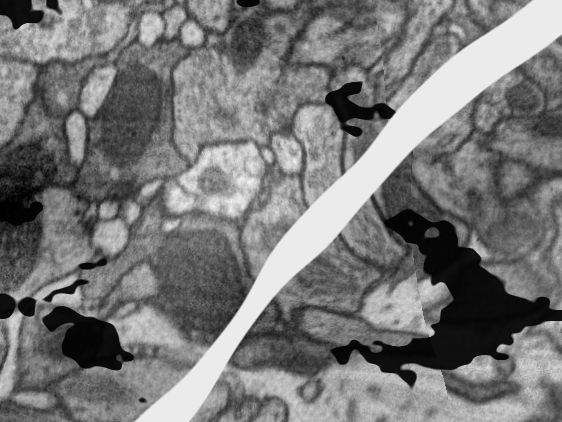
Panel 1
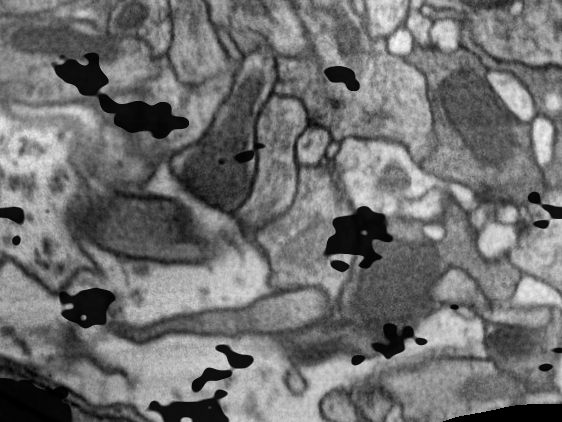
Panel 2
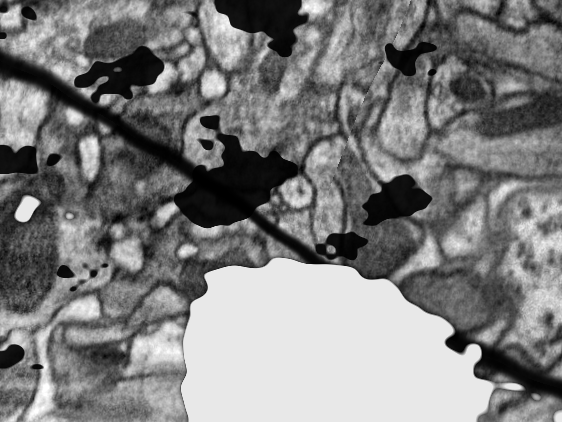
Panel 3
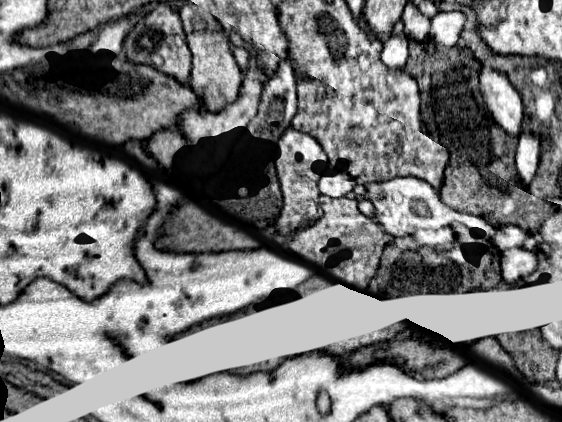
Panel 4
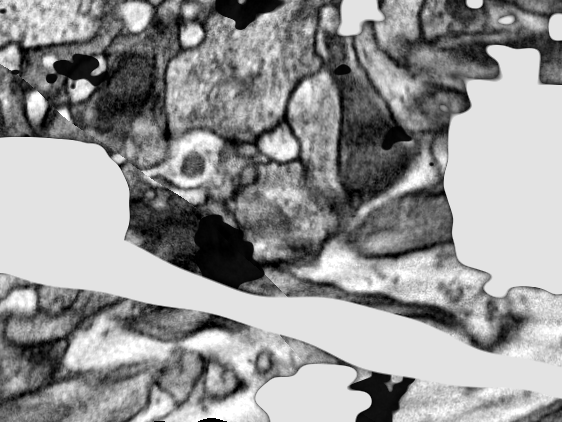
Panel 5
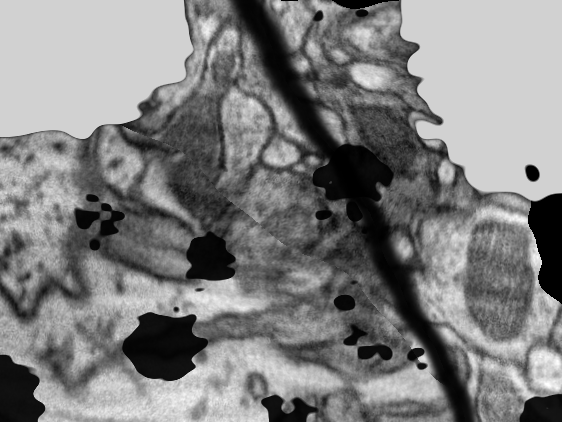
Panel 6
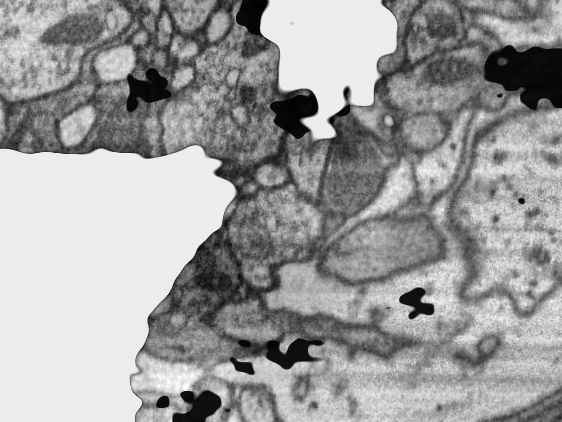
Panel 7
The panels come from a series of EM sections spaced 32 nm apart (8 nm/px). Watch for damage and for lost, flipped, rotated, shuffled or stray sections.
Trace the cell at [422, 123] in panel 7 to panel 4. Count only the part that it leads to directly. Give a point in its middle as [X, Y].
[166, 145]

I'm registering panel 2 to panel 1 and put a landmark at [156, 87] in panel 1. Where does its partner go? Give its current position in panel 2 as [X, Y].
[445, 92]

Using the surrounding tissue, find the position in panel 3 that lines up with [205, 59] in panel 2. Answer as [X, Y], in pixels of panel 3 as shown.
[393, 137]

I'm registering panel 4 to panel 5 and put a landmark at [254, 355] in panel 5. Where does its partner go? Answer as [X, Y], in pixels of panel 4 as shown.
[332, 393]

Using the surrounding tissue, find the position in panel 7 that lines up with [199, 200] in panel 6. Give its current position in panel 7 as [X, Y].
[356, 200]

